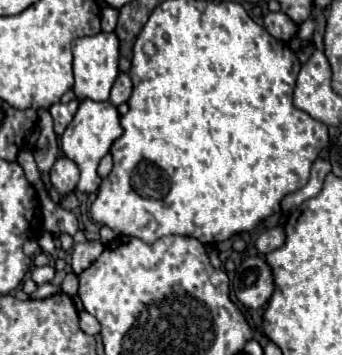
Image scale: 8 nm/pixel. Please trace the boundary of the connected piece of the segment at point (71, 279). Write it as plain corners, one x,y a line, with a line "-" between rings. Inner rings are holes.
74,272
66,274
66,278
62,282
62,292
68,294
68,296
76,296
76,292
78,292
78,276

